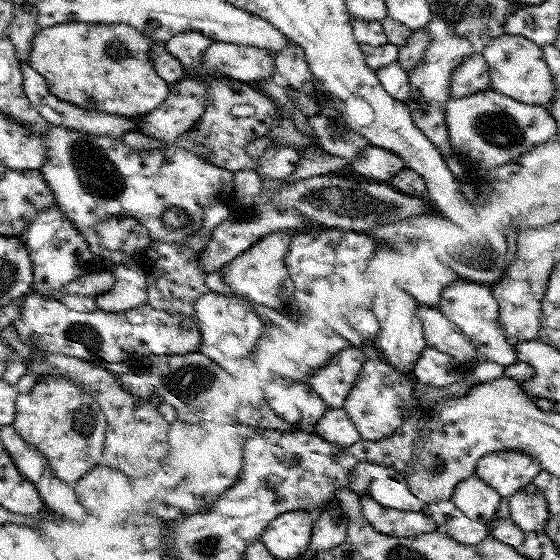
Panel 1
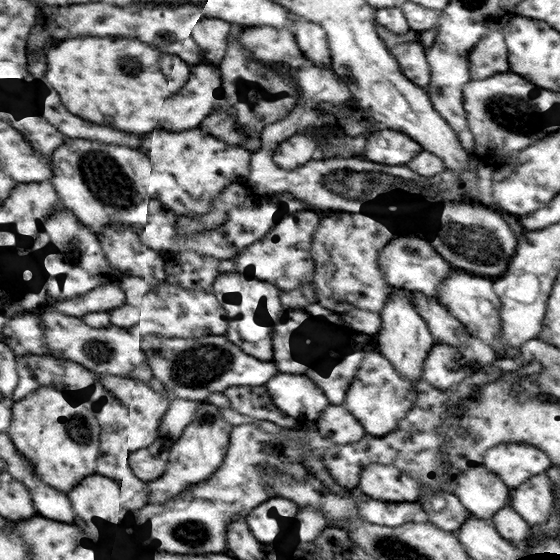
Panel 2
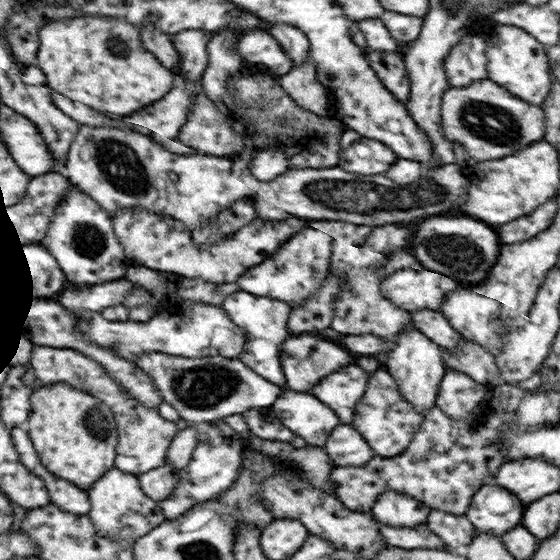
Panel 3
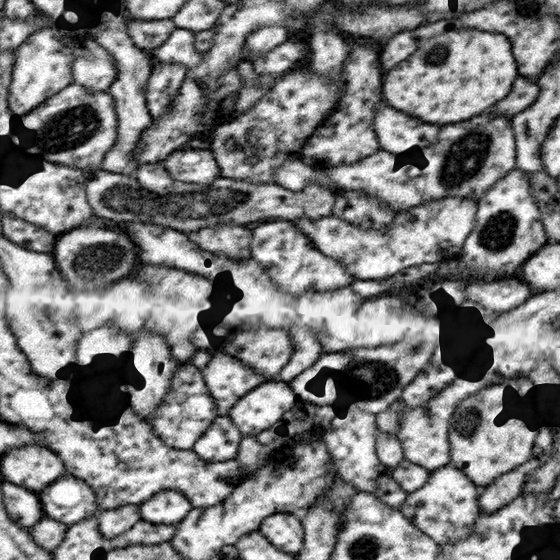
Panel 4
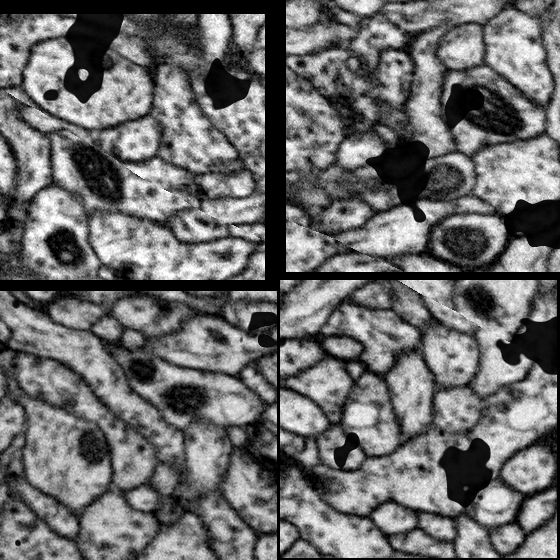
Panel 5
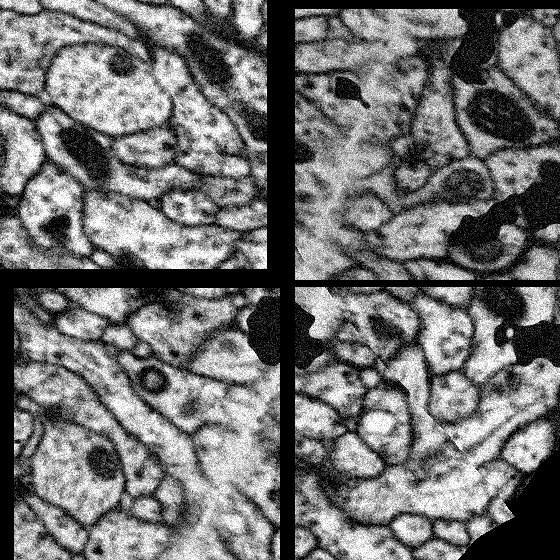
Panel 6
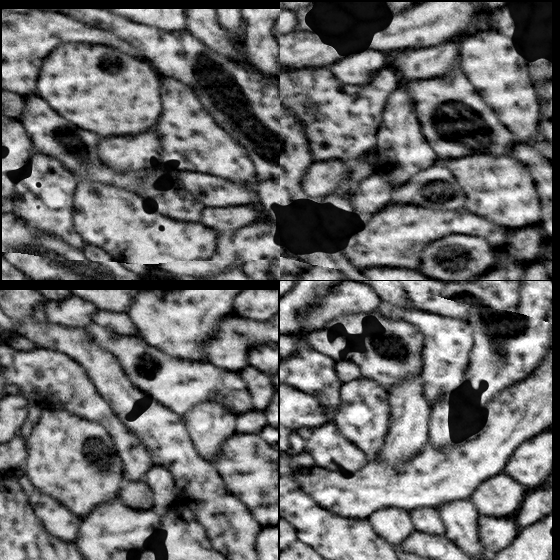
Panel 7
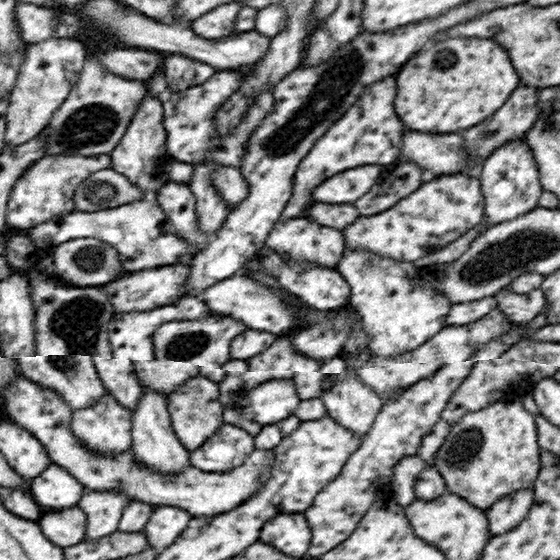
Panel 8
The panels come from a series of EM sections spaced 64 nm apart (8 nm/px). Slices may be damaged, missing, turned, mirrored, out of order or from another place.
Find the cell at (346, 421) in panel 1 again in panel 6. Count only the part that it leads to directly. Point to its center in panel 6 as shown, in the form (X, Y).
(351, 456)

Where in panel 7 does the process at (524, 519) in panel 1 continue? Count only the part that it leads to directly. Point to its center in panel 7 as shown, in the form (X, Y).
(540, 503)

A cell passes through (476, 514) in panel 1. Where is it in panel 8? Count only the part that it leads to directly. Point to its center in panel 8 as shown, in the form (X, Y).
(54, 489)

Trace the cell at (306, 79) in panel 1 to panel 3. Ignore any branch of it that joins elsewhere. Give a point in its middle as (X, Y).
(294, 41)

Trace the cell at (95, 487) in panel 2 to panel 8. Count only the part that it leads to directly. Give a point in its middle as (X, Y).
(460, 531)

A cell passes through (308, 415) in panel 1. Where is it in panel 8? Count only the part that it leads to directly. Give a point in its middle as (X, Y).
(273, 401)

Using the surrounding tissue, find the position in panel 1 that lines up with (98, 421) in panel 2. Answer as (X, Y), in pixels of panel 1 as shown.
(103, 416)

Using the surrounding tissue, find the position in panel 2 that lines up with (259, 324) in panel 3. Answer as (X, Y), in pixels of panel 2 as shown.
(247, 303)

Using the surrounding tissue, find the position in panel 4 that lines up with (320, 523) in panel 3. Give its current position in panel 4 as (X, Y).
(244, 516)

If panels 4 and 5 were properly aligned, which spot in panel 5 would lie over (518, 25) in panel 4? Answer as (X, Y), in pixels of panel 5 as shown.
(22, 29)

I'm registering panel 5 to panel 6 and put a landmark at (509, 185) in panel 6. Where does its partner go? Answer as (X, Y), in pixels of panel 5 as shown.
(493, 179)

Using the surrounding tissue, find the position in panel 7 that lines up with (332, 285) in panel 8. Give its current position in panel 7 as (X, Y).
(253, 296)

